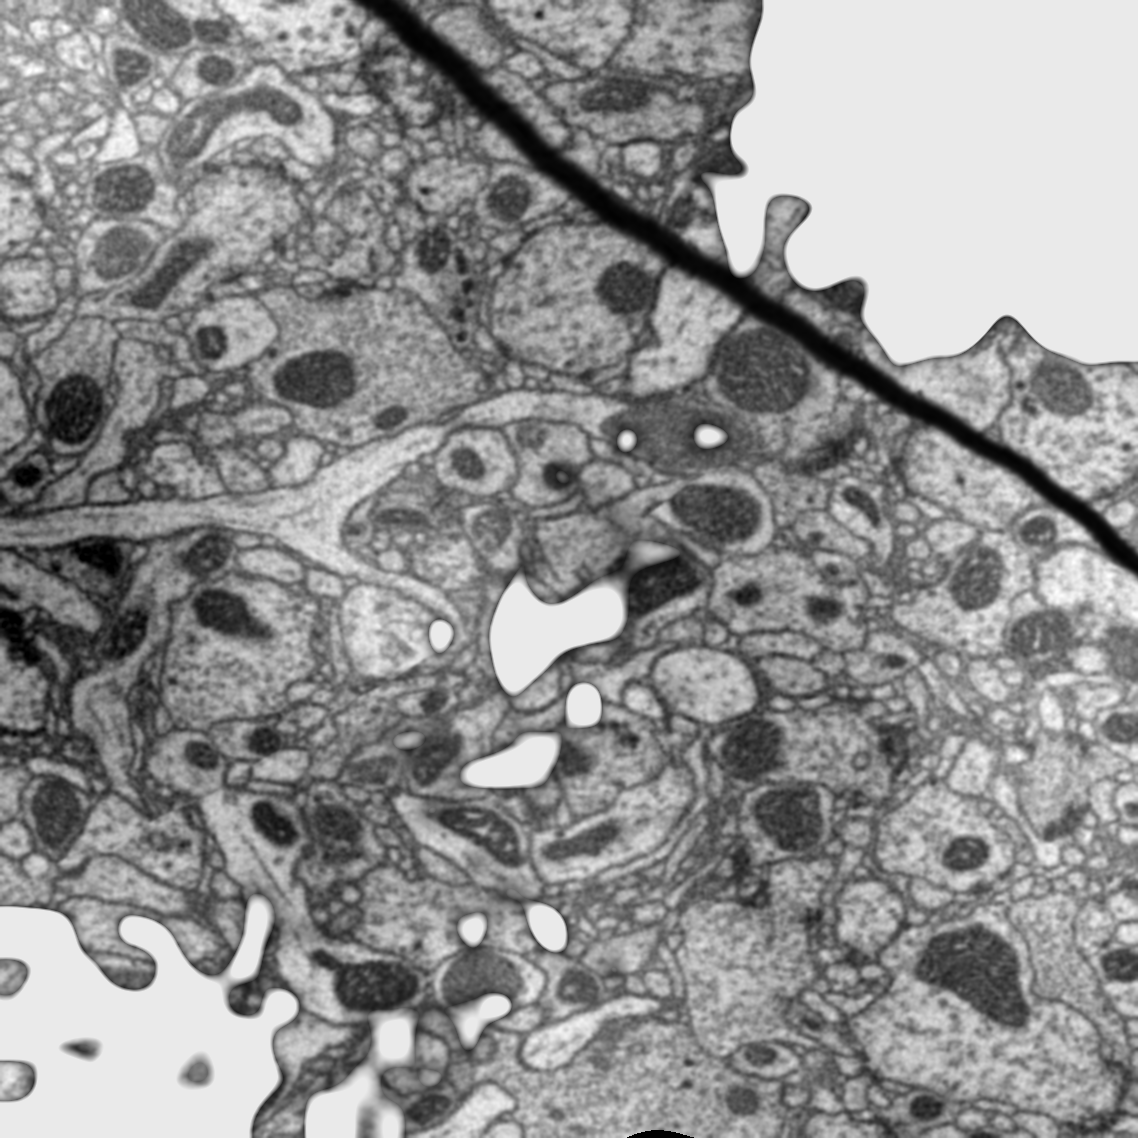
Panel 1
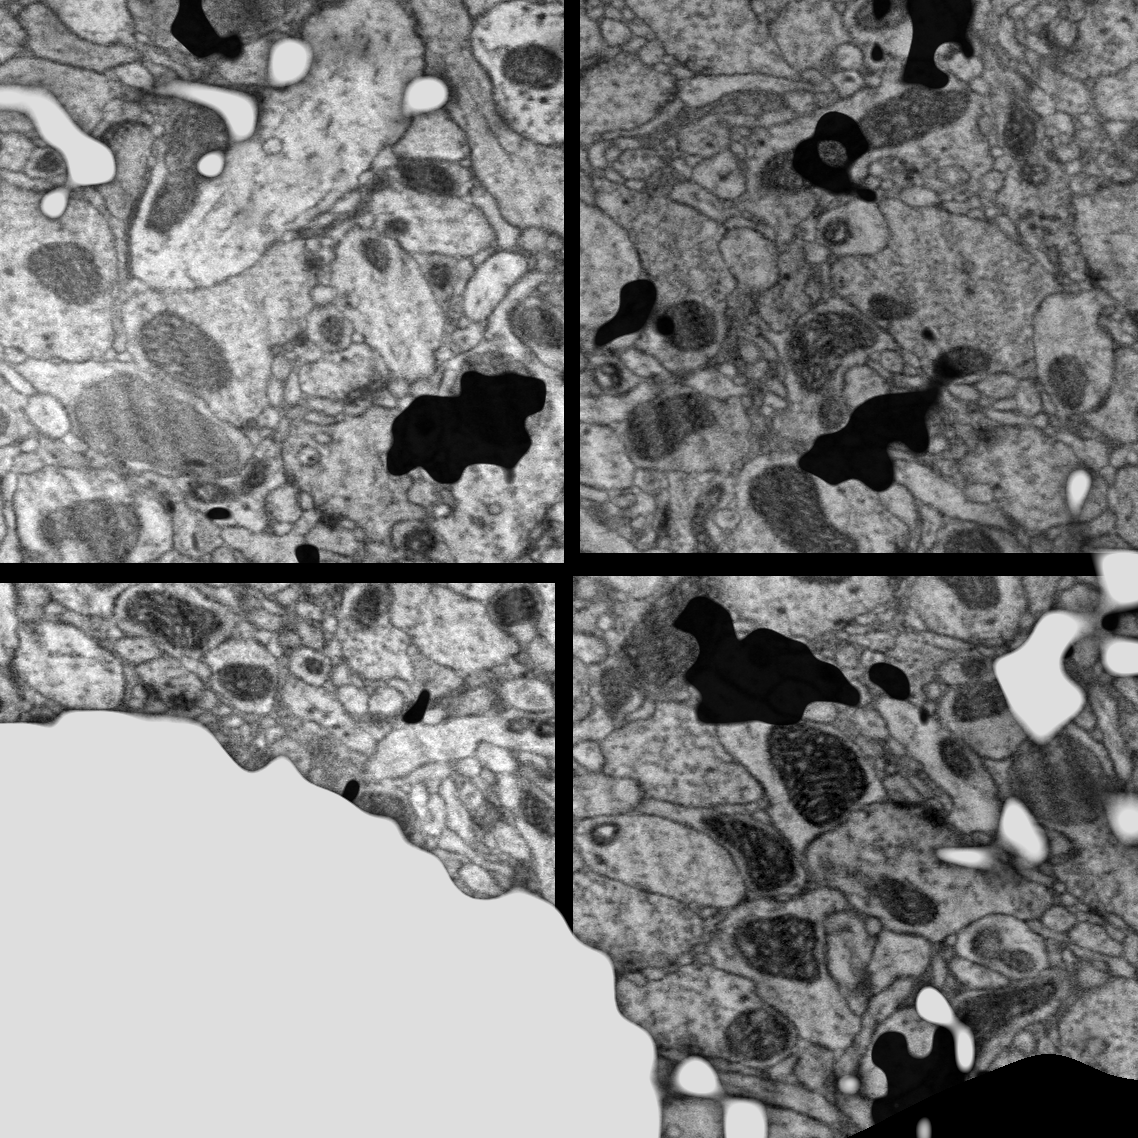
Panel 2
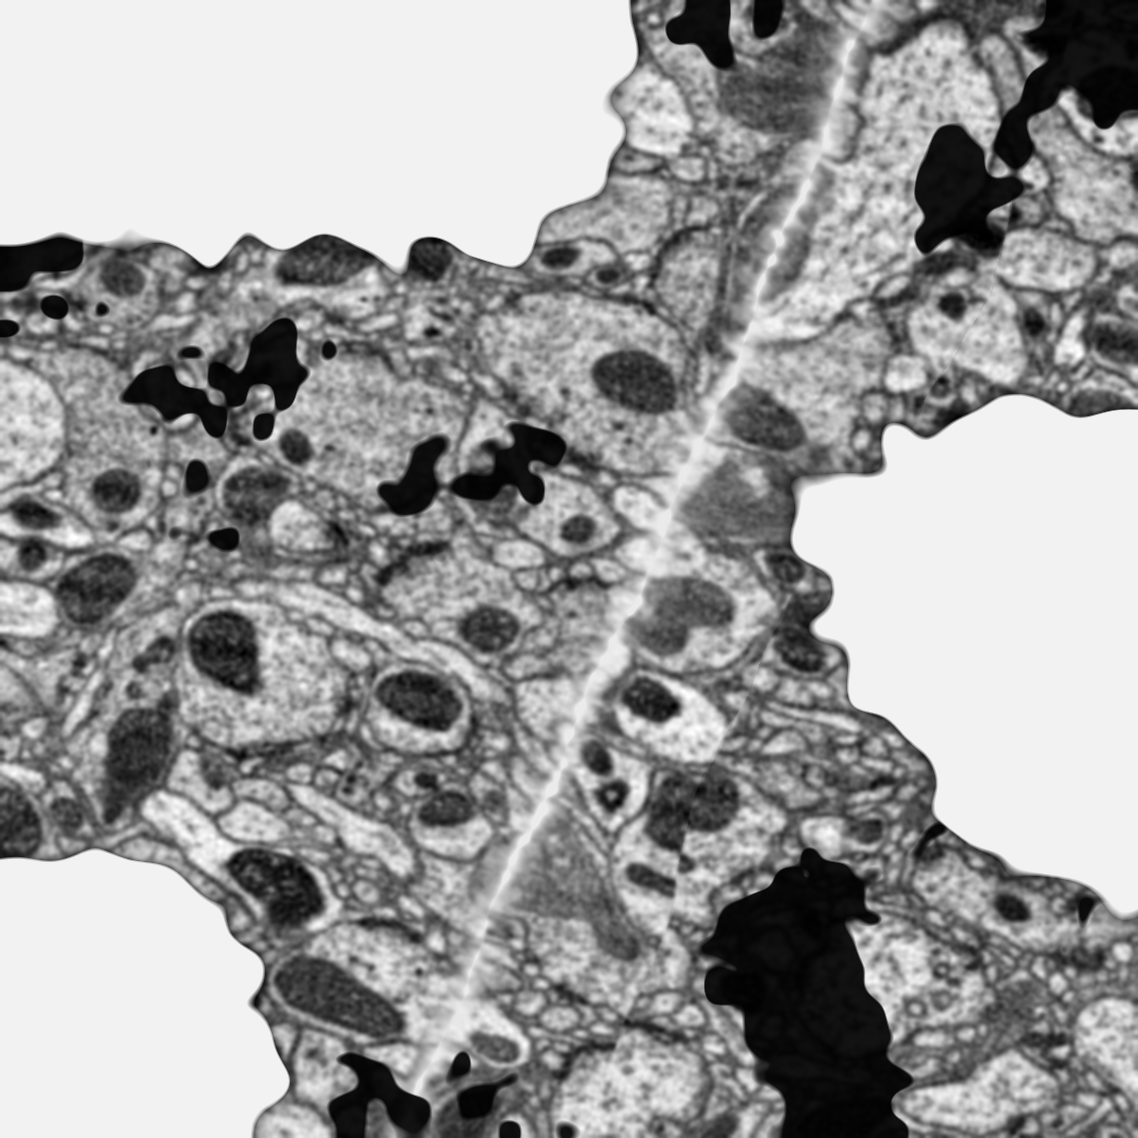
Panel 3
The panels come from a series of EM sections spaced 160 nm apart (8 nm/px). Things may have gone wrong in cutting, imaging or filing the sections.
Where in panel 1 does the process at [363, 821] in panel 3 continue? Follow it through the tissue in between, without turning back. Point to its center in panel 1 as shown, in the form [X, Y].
[481, 838]

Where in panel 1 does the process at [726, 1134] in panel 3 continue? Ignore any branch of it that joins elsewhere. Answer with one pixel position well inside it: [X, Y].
[766, 1061]

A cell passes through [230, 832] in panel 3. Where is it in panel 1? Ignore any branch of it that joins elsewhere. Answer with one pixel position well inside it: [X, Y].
[288, 766]

